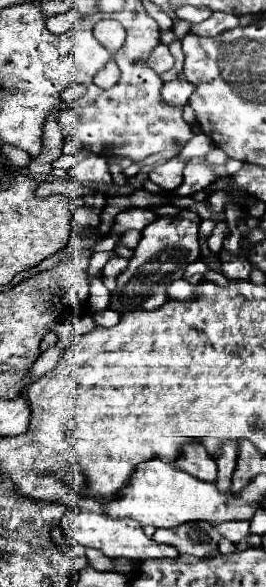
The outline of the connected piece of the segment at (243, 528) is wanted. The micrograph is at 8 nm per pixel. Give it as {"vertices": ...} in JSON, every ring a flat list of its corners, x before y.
{"vertices":[[225,521,225,523,215,525,215,529,217,529,225,539,229,539,231,543,249,537,249,521]]}

